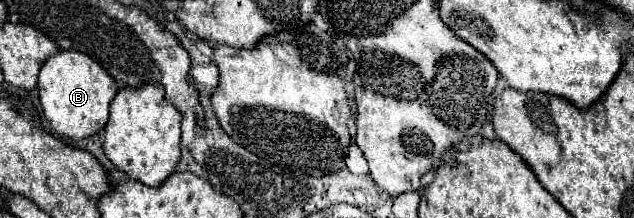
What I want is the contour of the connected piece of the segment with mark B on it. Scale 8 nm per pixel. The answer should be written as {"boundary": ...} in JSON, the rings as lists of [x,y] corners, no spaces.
{"boundary":[[[59,51],[49,57],[41,67],[37,89],[51,131],[71,141],[97,135],[107,125],[109,105],[119,91],[115,79],[97,61],[79,51]]]}

